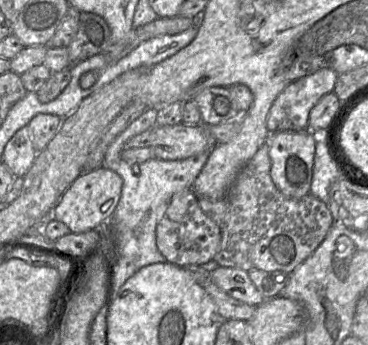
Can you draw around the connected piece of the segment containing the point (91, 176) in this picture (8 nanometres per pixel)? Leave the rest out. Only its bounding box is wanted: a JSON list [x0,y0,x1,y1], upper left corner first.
[51,167,122,233]

